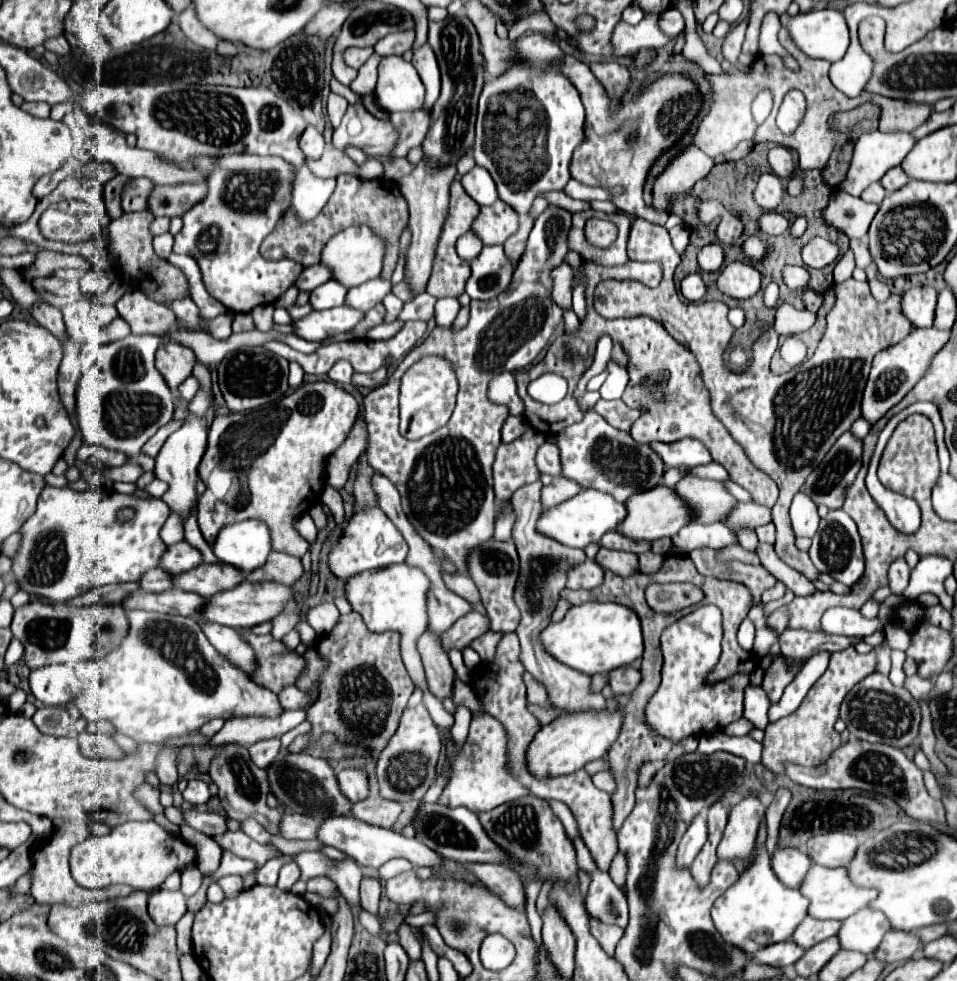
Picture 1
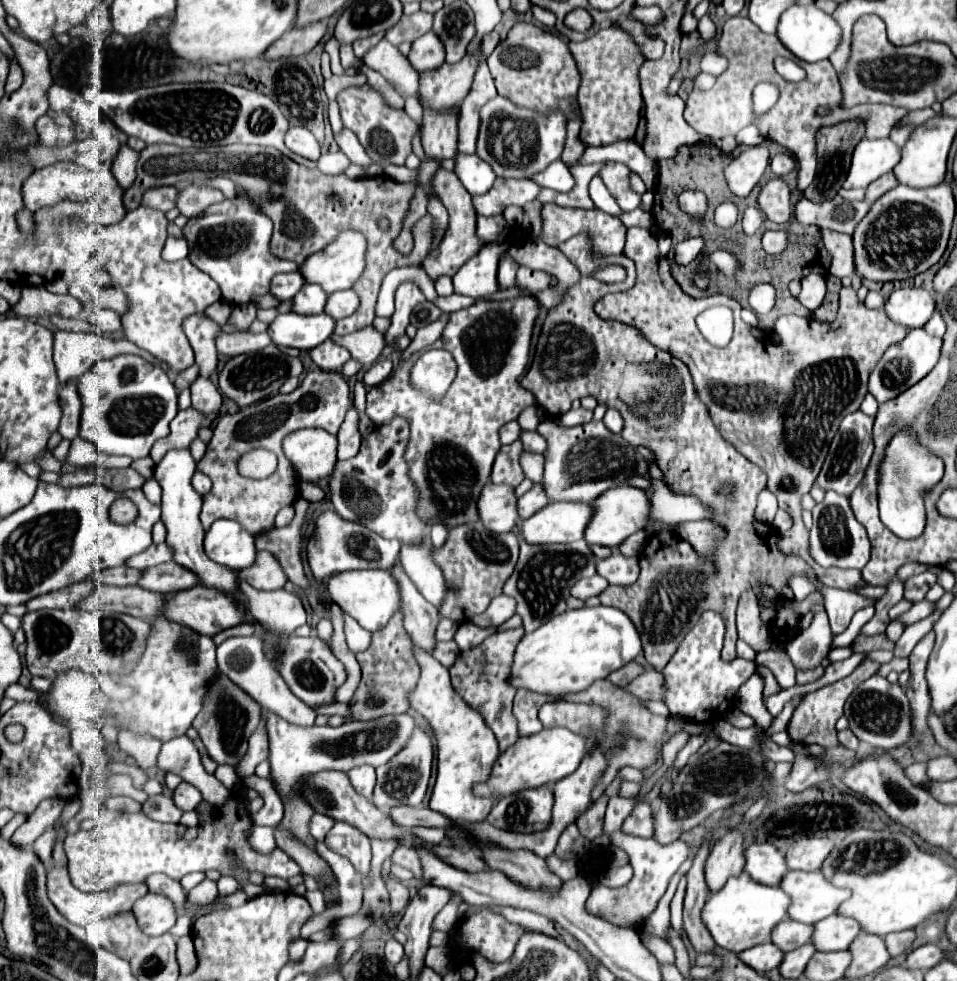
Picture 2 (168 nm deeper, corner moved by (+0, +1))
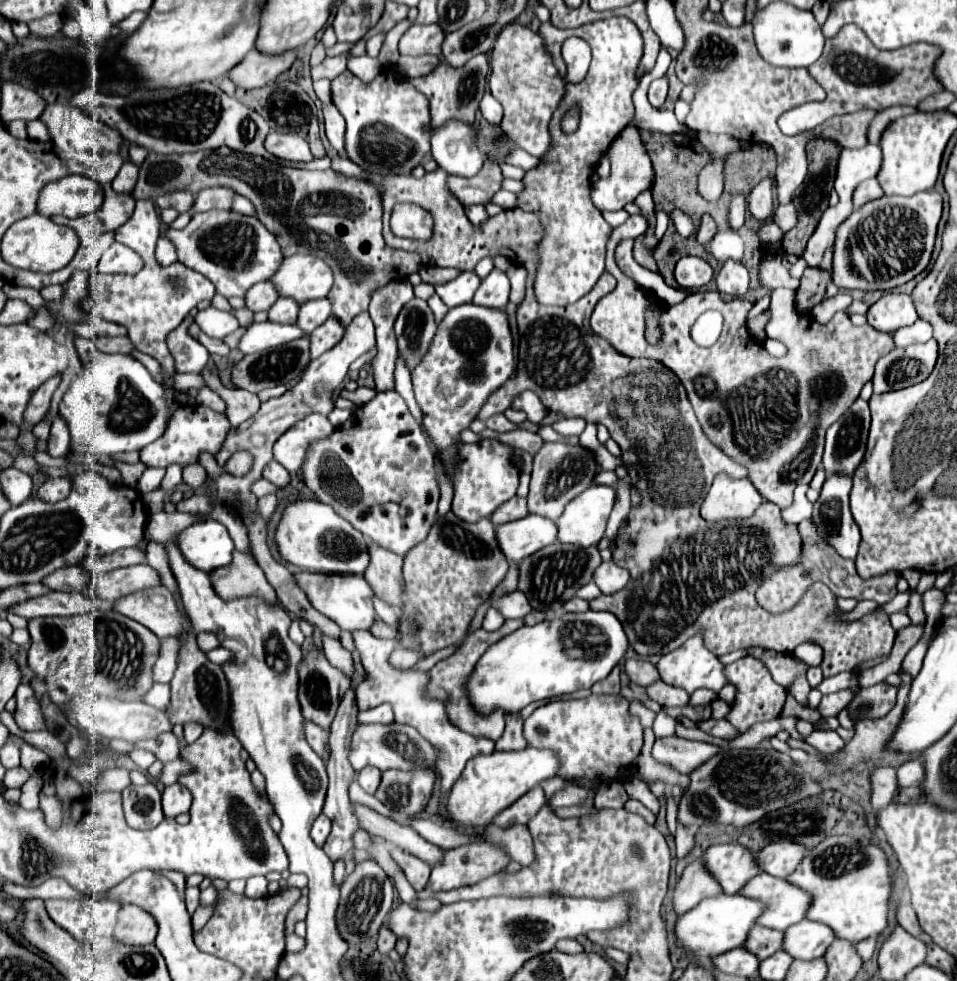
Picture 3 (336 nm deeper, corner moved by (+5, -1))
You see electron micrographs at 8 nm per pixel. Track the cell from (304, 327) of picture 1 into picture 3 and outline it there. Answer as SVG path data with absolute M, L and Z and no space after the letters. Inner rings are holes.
M274 322L252 324L246 328L244 336L240 338L238 350L242 354L254 354L268 348L278 348L286 342L302 338L304 334L306 332L302 332L296 324L274 324Z

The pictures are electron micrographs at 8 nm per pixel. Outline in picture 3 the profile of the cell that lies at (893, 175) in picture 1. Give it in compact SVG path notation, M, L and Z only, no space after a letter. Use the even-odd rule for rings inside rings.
M870 178L870 180L862 182L862 184L858 184L858 188L854 190L854 198L852 198L854 208L860 208L860 206L864 206L866 202L872 202L872 200L880 198L882 194L884 194L884 192L882 192L882 188L878 186L878 180L876 180L876 178Z

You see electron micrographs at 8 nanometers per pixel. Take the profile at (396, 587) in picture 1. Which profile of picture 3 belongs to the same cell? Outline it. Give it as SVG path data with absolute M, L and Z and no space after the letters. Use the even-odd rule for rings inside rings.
M298 572L294 574L298 588L308 596L308 602L326 618L334 620L342 630L368 630L376 618L372 606L372 588L362 576L354 574L314 574Z

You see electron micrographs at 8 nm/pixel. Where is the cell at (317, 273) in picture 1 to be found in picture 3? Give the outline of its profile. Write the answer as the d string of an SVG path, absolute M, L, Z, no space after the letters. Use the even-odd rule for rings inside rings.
M266 280L266 282L254 284L254 286L246 292L244 300L246 300L246 308L252 310L252 312L270 310L270 306L278 300L278 292L276 292L276 288L272 286L272 282Z

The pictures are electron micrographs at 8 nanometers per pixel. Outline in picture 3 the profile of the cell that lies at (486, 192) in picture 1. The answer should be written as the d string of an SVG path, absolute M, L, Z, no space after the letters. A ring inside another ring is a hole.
M446 122L432 134L432 156L442 170L454 176L472 178L484 164L478 148L478 132L472 124Z

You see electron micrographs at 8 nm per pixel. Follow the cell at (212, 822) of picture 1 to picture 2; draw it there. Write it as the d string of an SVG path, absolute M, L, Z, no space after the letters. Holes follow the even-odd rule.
M151 796L145 804L143 804L143 812L147 816L151 816L157 822L179 822L183 816L183 810L175 808L173 800L167 796Z

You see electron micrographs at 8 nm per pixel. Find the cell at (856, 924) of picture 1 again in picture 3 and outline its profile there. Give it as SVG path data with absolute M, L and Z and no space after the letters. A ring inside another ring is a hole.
M802 920L786 928L782 950L786 950L794 960L814 960L824 956L832 940L836 940L836 936L828 926L812 920Z

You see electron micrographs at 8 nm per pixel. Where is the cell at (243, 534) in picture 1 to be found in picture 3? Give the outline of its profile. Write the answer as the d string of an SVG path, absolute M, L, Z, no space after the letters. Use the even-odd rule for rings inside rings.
M206 520L192 524L176 534L176 538L186 562L202 572L212 572L232 560L234 542L228 536L226 526L220 522Z

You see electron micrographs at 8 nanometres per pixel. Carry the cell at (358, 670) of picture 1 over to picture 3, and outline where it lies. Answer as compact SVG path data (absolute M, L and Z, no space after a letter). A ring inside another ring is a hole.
M380 618L374 620L374 626L370 626L370 632L378 638L396 638L396 628L388 626L386 622L382 622Z

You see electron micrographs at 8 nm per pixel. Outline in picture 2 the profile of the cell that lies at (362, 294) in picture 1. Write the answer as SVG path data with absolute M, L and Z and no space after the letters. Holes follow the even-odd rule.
M343 290L343 292L333 292L329 294L327 308L325 312L333 318L347 318L359 308L359 296L355 290Z

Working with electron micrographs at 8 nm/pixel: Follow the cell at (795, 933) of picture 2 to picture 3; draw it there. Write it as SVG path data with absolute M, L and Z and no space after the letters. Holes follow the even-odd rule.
M756 924L750 928L750 934L748 934L746 942L742 944L742 948L750 950L752 954L758 954L758 958L764 960L782 948L782 936L784 934L778 930Z

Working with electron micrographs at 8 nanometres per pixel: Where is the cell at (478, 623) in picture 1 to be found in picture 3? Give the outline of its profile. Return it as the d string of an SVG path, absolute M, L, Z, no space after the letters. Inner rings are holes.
M522 590L510 592L508 596L500 598L492 606L498 608L504 614L504 618L524 618L526 614L532 612L532 606L530 606L526 594L522 594Z

